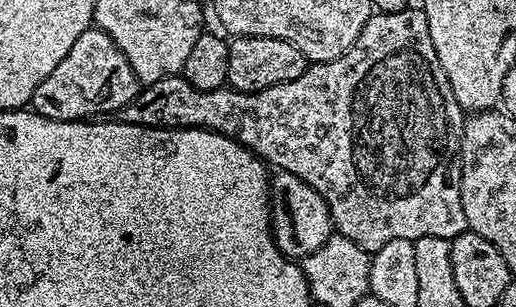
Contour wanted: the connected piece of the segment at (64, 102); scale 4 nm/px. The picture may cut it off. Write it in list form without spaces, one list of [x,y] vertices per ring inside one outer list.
[[[88,27],[77,41],[73,41],[73,49],[65,53],[65,61],[45,77],[33,93],[30,106],[38,115],[53,121],[87,121],[92,117],[107,117],[110,113],[118,113],[133,97],[139,94],[141,84],[133,73],[129,61],[125,61],[125,53],[117,49],[115,42],[98,27]]]

